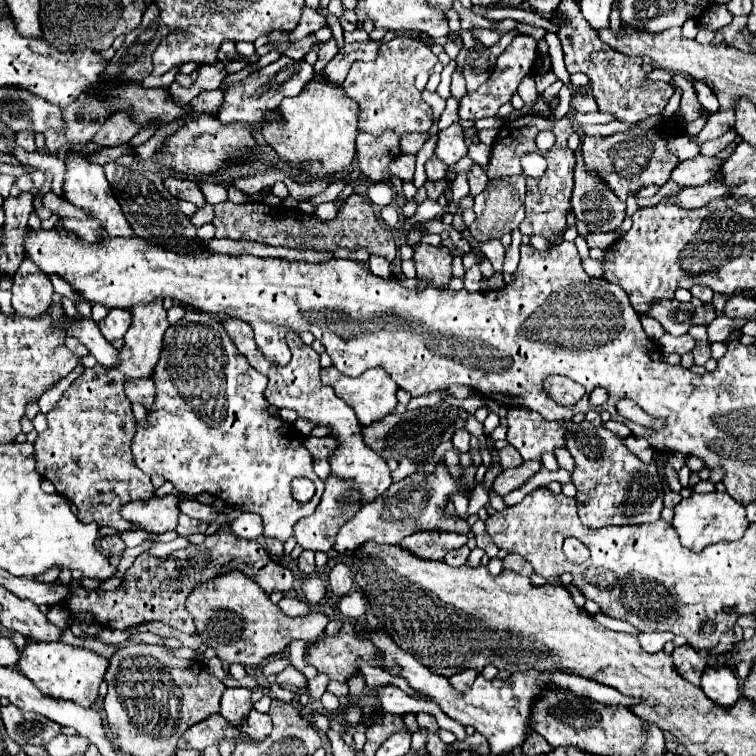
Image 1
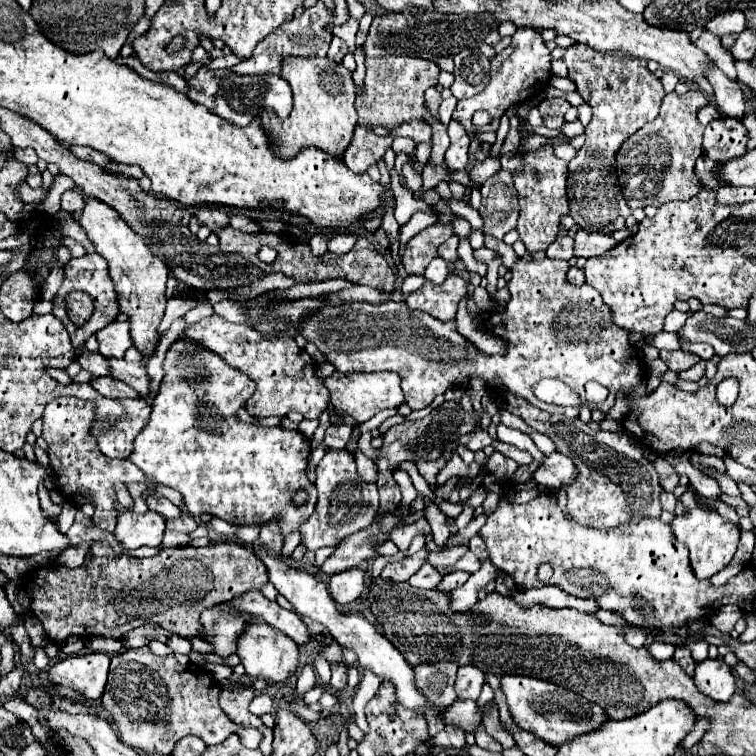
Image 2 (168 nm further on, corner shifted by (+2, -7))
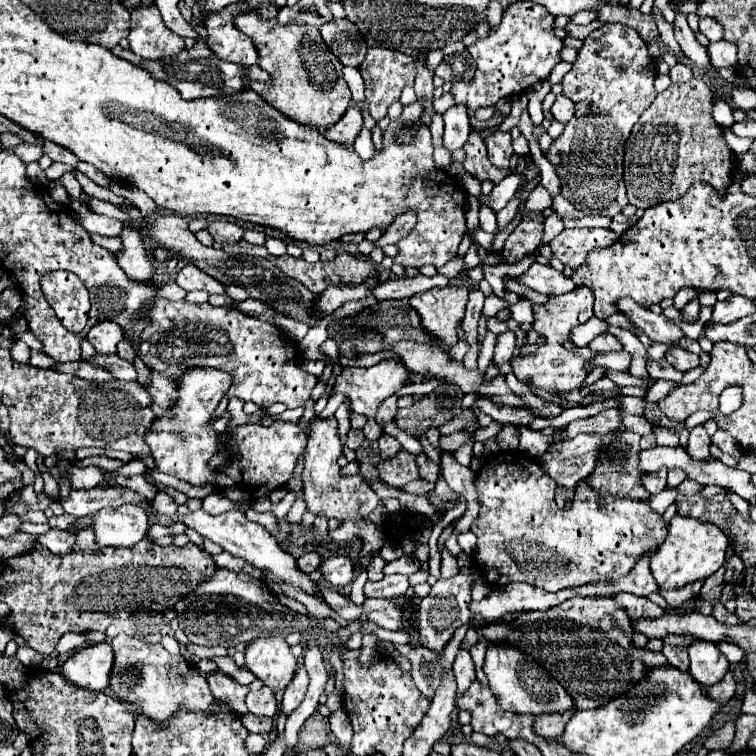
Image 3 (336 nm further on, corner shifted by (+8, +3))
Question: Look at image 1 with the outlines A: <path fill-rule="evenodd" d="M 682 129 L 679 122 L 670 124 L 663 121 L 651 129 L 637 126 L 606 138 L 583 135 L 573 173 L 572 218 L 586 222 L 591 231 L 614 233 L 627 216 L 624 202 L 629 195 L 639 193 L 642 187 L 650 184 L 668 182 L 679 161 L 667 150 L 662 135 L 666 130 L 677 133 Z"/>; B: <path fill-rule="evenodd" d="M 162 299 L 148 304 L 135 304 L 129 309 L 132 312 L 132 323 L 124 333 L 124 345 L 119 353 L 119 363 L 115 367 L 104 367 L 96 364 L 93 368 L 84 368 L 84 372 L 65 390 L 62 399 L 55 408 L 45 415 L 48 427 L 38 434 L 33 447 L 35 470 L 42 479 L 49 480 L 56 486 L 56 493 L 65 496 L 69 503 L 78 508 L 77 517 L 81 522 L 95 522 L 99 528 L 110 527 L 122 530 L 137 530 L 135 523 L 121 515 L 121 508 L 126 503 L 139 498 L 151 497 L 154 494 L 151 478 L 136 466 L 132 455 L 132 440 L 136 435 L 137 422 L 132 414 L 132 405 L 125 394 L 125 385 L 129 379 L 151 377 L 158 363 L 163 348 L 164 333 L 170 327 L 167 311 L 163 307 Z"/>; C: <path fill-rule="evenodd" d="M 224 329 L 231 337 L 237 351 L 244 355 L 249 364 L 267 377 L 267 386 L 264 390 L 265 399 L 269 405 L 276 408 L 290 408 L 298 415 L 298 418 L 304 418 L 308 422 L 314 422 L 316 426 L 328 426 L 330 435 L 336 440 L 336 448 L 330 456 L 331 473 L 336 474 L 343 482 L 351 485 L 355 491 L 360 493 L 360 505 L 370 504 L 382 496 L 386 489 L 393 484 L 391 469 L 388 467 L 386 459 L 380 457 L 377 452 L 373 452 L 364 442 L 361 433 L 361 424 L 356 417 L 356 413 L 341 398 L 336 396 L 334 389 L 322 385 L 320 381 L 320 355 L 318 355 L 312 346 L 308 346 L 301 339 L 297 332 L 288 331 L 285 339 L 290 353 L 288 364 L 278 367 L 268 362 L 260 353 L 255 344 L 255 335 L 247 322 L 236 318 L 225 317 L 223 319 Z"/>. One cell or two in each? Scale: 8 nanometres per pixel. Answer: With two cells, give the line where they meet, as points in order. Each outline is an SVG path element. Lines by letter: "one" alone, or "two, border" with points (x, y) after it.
A: two, border (578, 153), (582, 156), (586, 170), (598, 176), (623, 202)
B: one
C: one

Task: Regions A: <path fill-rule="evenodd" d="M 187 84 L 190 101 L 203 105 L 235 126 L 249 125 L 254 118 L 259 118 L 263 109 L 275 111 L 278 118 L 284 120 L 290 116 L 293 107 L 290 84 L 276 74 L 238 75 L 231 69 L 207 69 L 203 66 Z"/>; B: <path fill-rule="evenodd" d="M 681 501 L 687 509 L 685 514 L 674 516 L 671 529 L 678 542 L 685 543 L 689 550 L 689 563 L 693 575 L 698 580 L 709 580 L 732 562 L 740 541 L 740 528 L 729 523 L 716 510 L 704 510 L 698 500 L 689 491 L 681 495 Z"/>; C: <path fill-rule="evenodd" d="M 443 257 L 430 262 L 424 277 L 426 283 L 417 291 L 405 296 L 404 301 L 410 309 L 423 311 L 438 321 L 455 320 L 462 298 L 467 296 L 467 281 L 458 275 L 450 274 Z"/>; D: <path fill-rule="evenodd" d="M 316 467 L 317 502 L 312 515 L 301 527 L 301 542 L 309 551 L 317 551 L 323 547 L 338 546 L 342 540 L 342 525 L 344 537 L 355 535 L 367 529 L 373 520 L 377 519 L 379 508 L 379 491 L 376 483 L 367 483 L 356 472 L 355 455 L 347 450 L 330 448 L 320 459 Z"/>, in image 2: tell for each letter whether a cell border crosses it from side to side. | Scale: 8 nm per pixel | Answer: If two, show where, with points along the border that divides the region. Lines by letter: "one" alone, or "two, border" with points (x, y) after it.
A: one
B: one
C: two, border (451, 274), (440, 283), (426, 280)
D: one

